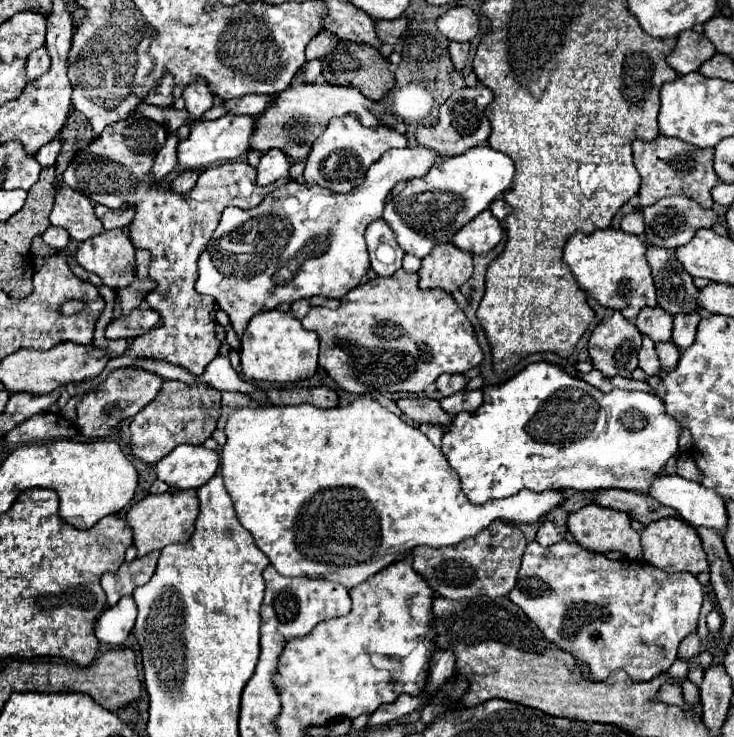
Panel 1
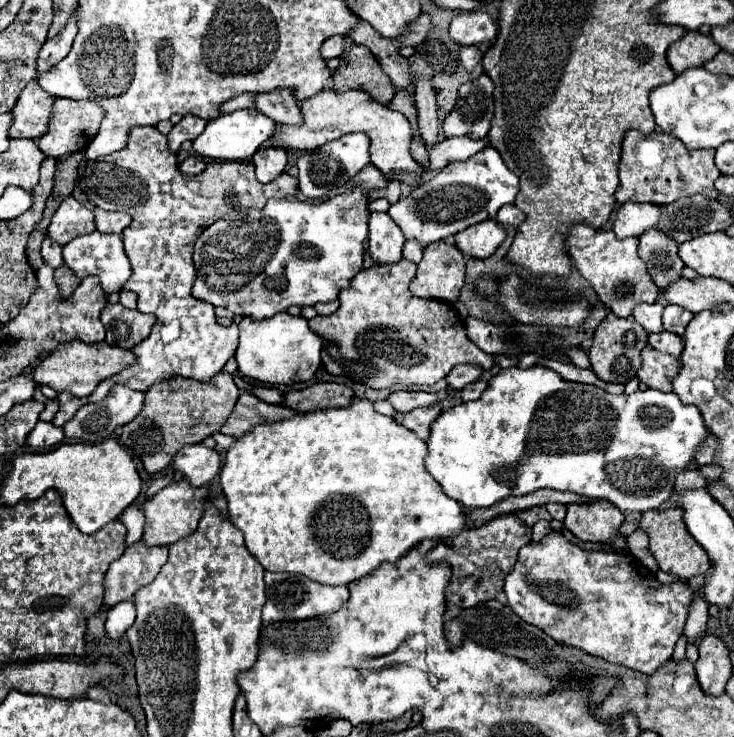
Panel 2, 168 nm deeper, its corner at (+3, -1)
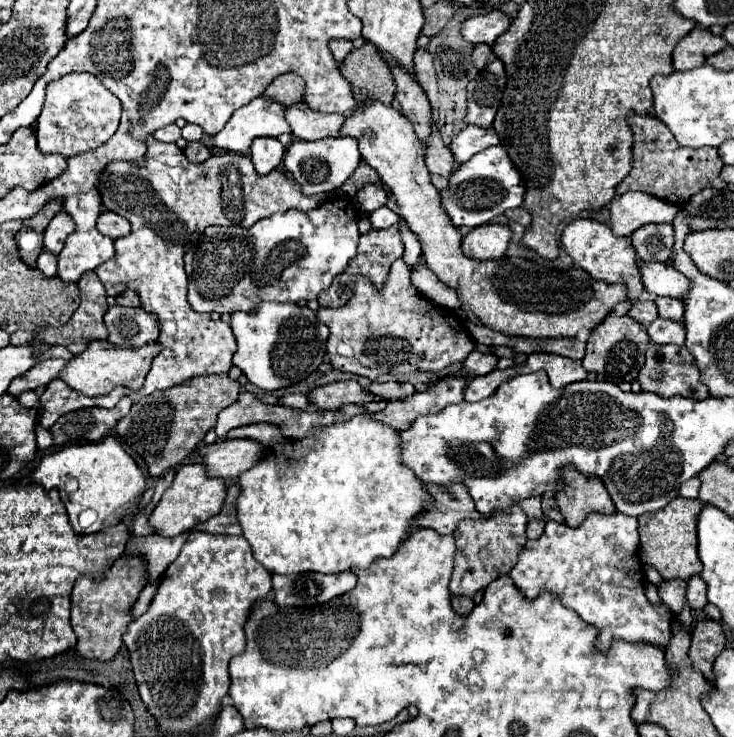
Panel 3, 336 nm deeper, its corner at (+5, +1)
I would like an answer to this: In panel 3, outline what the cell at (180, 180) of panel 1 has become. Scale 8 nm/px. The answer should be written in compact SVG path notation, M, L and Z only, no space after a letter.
M189 142L187 148L185 148L185 154L187 154L187 158L189 158L191 162L201 164L203 160L207 160L207 158L211 156L211 150L209 150L209 146L203 144L203 142Z

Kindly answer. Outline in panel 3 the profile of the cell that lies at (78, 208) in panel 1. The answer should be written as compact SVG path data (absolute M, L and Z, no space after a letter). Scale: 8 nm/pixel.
M59 212L47 226L45 230L45 250L49 250L51 254L59 254L63 244L65 244L65 238L75 230L75 224L73 220L65 214L65 212Z

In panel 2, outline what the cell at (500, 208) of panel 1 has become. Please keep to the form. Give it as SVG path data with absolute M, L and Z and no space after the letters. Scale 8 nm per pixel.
M505 204L505 208L501 208L501 212L497 212L497 222L499 224L511 224L511 226L519 226L525 220L525 214L513 206L513 204Z

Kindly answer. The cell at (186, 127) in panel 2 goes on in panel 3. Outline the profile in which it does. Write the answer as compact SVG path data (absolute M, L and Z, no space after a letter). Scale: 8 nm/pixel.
M187 124L185 128L183 128L183 138L187 140L187 142L193 142L193 140L201 140L203 138L203 128L201 126L197 126L197 124Z

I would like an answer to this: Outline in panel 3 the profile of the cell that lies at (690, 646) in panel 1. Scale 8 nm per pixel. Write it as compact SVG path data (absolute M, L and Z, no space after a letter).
M693 576L687 584L687 602L691 608L703 608L707 604L707 586L701 580L701 576Z

